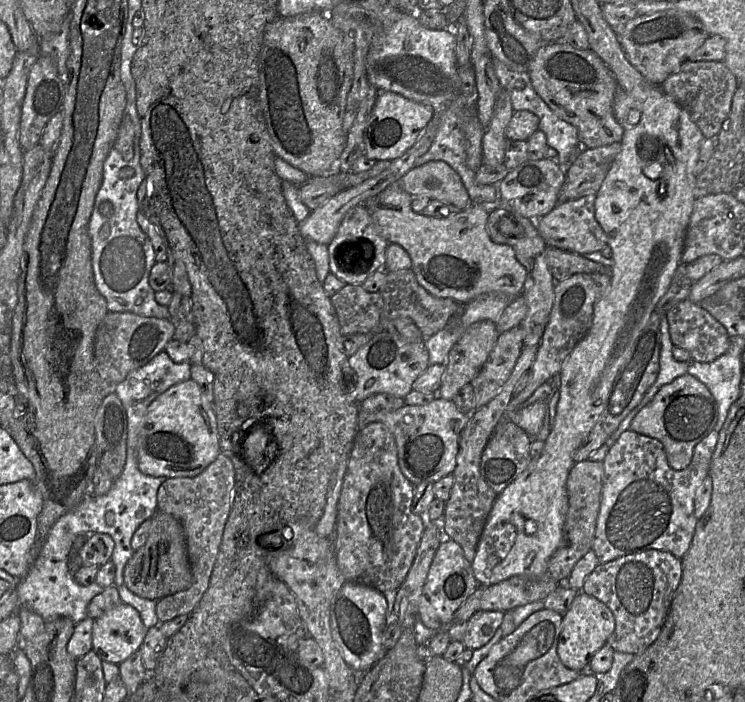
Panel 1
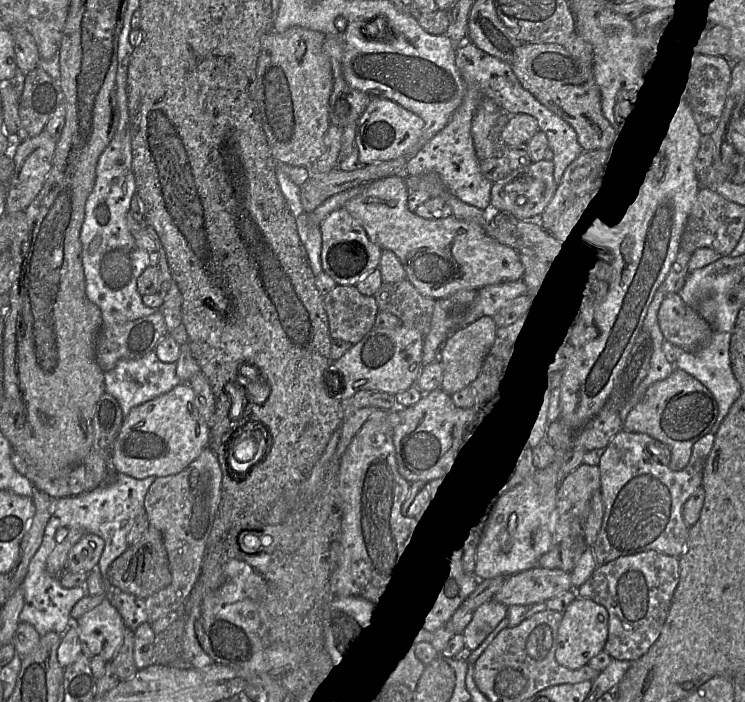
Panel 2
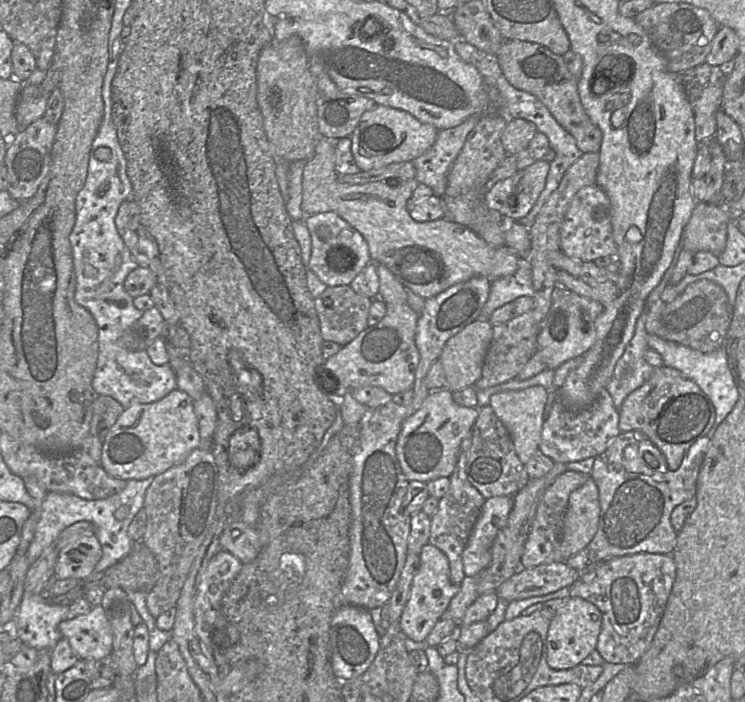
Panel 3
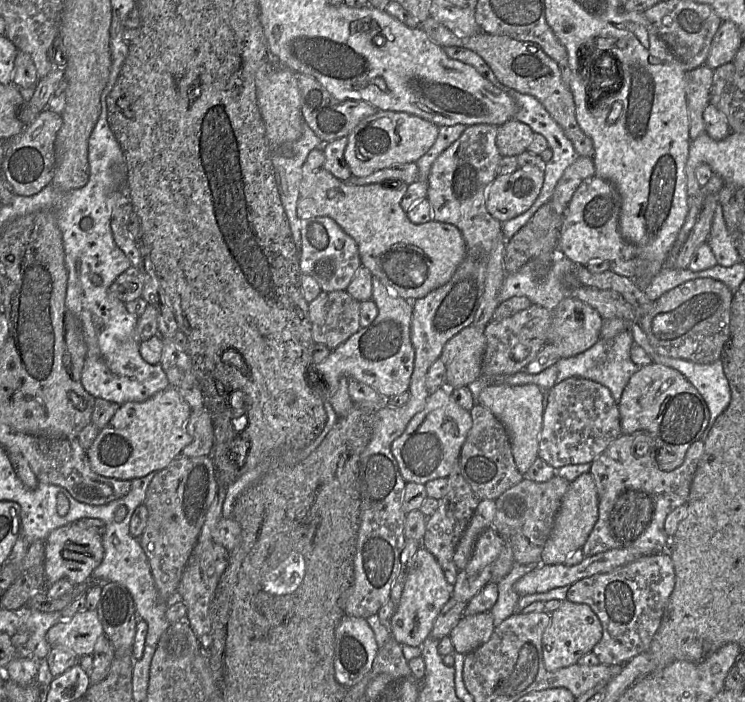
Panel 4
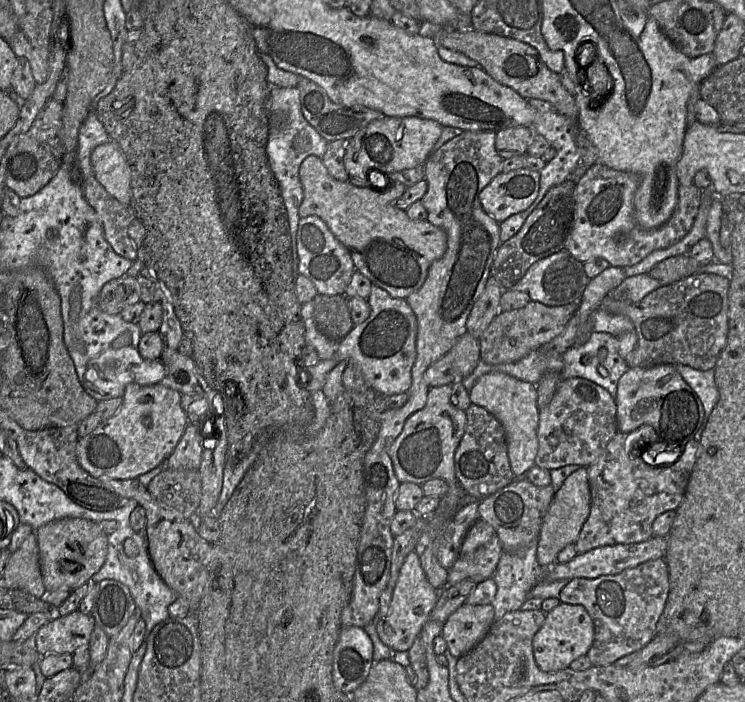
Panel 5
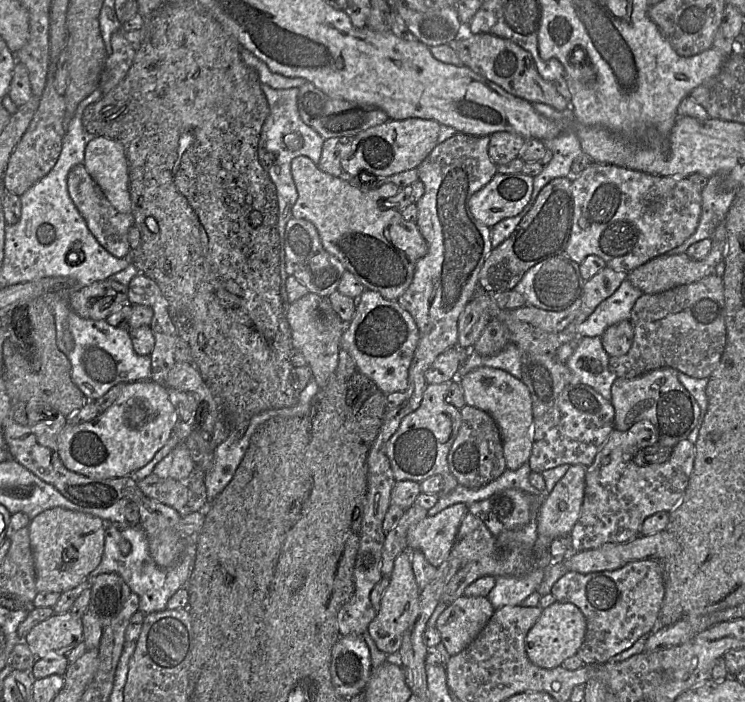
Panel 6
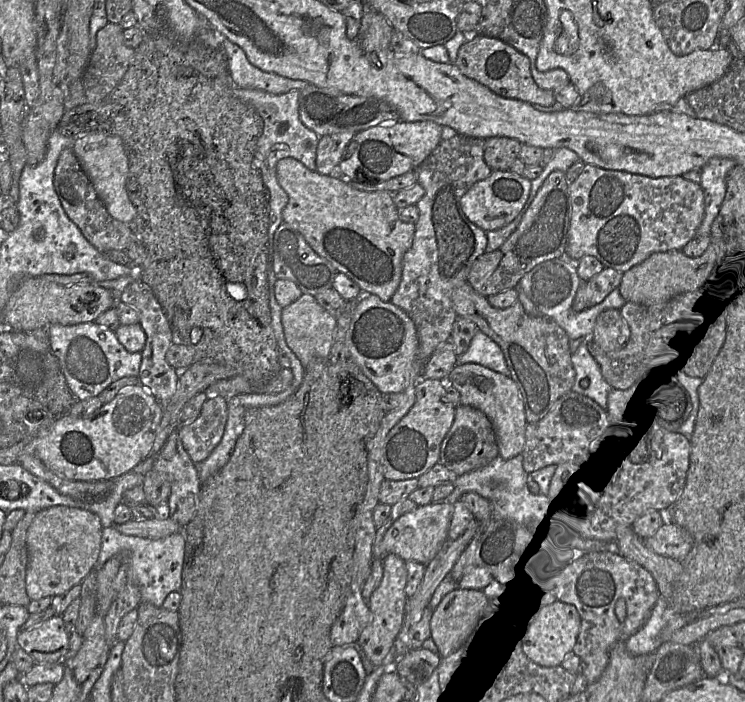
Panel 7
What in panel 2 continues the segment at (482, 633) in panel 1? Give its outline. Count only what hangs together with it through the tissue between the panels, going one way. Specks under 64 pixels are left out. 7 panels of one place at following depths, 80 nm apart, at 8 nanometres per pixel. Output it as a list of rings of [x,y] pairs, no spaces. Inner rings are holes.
[[[493,599],[472,611],[471,620],[462,632],[464,647],[475,650],[506,617],[507,607]]]

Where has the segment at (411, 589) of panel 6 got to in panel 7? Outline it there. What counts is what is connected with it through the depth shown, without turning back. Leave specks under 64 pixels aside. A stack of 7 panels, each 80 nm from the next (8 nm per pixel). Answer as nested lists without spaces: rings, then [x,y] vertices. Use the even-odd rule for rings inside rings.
[[[386,555],[383,558],[382,581],[367,602],[372,618],[360,634],[356,645],[359,648],[359,652],[362,651],[375,667],[379,667],[383,663],[385,664],[389,659],[394,642],[403,627],[408,601],[405,594],[406,583],[406,562],[397,555]]]

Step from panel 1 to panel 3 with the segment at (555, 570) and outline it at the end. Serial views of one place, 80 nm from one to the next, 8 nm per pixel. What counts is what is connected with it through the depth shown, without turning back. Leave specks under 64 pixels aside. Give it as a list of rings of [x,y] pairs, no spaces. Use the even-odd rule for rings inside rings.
[[[566,471],[560,474],[545,491],[531,523],[527,538],[523,545],[520,558],[520,568],[531,568],[541,564],[566,562],[561,555],[561,538],[563,534],[563,519],[568,507],[572,491],[582,486],[590,474],[577,471]]]

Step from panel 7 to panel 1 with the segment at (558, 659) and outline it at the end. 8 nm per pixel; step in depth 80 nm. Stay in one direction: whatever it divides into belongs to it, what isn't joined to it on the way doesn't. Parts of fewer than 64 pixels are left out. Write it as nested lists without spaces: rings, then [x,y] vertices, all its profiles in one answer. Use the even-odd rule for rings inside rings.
[[[578,592],[569,610],[562,616],[561,633],[557,645],[557,654],[564,666],[569,669],[585,672],[596,652],[605,644],[615,629],[615,618],[612,611],[597,598]]]

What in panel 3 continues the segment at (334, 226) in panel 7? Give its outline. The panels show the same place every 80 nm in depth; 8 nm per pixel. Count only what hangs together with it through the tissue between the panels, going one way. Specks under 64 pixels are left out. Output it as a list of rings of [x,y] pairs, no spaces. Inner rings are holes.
[[[321,137],[321,139],[317,142],[315,154],[313,158],[309,160],[304,167],[303,177],[302,177],[301,209],[304,213],[304,217],[311,216],[318,213],[323,213],[323,212],[329,212],[329,211],[337,213],[339,216],[341,216],[344,220],[346,220],[351,226],[353,226],[357,231],[359,231],[363,235],[363,237],[365,238],[368,244],[372,262],[376,264],[385,265],[406,289],[411,290],[415,294],[423,297],[424,299],[433,297],[439,294],[440,292],[446,290],[447,288],[451,287],[452,285],[460,282],[465,282],[473,277],[482,276],[482,277],[486,277],[491,282],[493,282],[499,278],[509,276],[515,273],[519,265],[520,257],[513,249],[511,249],[507,245],[504,245],[501,247],[490,246],[483,238],[481,238],[479,235],[477,235],[473,230],[471,230],[467,226],[452,222],[448,219],[437,219],[437,220],[425,221],[425,222],[415,221],[410,216],[409,210],[407,209],[407,206],[406,206],[407,200],[411,196],[415,183],[418,183],[418,182],[416,182],[416,180],[386,180],[386,181],[376,181],[376,182],[358,184],[358,185],[341,182],[335,170],[335,143],[334,141],[328,140],[325,137]]]

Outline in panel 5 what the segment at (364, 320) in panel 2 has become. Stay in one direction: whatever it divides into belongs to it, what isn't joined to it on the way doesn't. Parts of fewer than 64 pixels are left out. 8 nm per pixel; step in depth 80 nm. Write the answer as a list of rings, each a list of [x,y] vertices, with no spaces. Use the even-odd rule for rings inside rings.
[[[317,293],[313,302],[316,326],[328,338],[340,341],[354,327],[345,294],[327,296]]]

